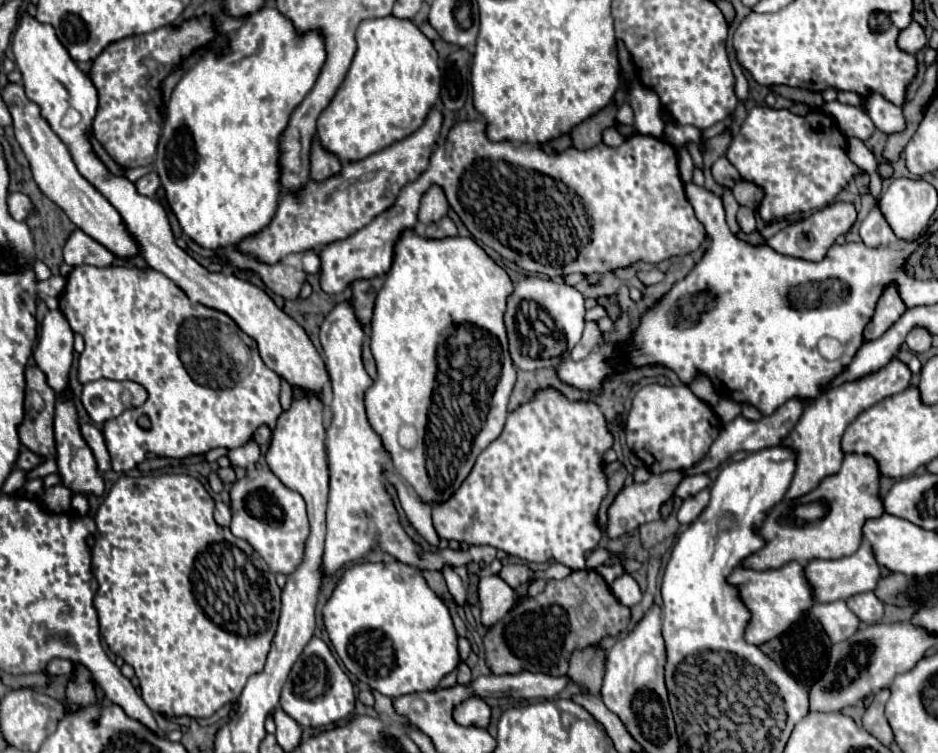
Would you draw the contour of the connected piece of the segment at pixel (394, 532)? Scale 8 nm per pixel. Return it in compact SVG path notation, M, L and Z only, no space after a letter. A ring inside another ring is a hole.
M352 300L336 304L320 326L320 342L326 356L326 368L332 382L332 420L326 432L328 468L330 468L330 498L328 498L328 532L324 550L324 572L334 574L346 562L362 558L374 548L382 548L396 560L428 570L440 570L444 564L462 566L468 562L490 564L496 558L492 546L470 546L464 550L438 550L434 554L420 554L412 538L406 536L398 522L398 514L384 490L382 470L388 454L382 450L380 436L368 424L364 412L364 392L372 384L362 364L362 342L366 338L364 324L354 312Z

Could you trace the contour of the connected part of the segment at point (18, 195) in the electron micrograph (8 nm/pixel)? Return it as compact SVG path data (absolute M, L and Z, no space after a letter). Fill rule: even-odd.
M12 192L8 196L8 212L14 220L26 220L26 216L32 212L32 202L22 192Z

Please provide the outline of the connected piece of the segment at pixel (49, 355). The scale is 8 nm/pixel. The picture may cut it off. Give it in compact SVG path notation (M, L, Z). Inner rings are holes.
M50 310L40 326L38 342L34 348L34 360L36 360L38 368L44 372L50 388L54 388L58 394L62 394L68 388L68 374L70 374L73 358L74 332L70 330L68 320L64 318L64 314L60 310Z

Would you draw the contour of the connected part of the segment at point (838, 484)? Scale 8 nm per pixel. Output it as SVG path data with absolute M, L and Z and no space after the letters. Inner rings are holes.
M848 454L842 462L842 468L826 476L812 492L800 496L794 500L796 504L810 504L810 502L822 502L826 506L826 514L820 520L814 520L810 524L802 526L790 526L790 502L778 504L776 510L768 512L764 518L762 528L758 528L760 534L764 534L764 548L742 560L742 568L752 568L756 572L764 572L770 568L780 568L792 560L806 564L810 560L838 560L844 556L850 556L856 552L862 540L862 524L868 518L880 516L884 512L882 502L878 498L878 466L870 456L858 456L858 454Z

